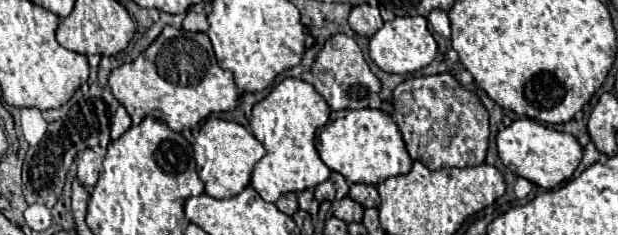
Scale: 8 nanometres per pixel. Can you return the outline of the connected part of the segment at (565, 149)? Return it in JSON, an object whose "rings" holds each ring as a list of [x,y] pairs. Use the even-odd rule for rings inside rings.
{"rings":[[[528,117],[517,119],[509,127],[499,131],[497,151],[507,169],[543,189],[555,189],[557,185],[571,179],[583,157],[583,147],[573,135],[549,129],[543,123]]]}

